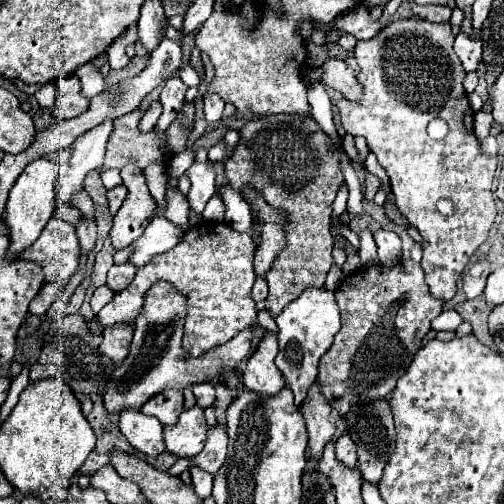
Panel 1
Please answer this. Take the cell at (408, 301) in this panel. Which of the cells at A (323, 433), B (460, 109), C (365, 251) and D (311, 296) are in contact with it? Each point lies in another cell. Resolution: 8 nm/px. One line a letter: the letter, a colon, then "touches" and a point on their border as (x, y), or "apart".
A: touches (325, 397)
B: touches (428, 284)
C: touches (371, 265)
D: touches (333, 337)

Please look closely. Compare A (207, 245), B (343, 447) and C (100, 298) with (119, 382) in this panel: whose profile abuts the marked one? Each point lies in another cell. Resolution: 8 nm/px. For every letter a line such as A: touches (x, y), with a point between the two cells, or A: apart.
A: touches (185, 319)
B: apart
C: apart

